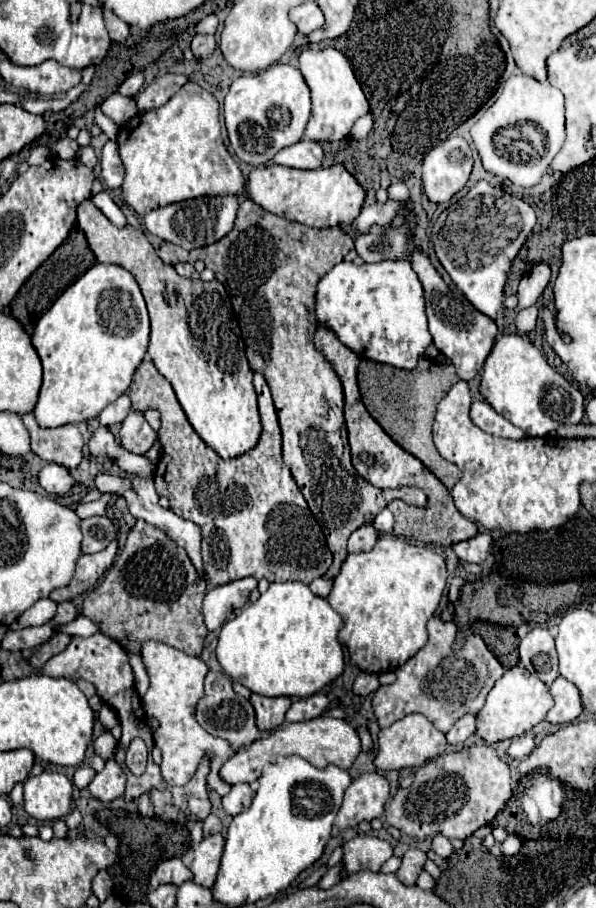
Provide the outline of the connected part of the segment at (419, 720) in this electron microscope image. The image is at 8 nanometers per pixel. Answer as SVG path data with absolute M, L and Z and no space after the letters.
M408 714L402 720L378 732L378 748L372 762L378 770L402 770L422 766L424 762L440 756L444 750L446 750L444 734L436 730L432 722L428 722L422 714Z

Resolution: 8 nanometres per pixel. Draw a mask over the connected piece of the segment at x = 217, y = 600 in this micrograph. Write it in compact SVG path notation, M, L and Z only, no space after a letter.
M242 578L208 590L202 606L206 628L208 630L220 628L234 610L240 610L248 602L250 592L256 588L256 584L258 584L256 578Z

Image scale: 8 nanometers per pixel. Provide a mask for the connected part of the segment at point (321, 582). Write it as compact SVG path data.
M318 578L318 580L312 580L312 582L310 582L310 590L312 590L316 596L322 596L322 598L328 596L330 588L332 588L332 580Z

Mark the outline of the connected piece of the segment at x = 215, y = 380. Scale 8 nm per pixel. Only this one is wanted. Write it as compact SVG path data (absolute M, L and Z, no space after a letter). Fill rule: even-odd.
M90 200L78 206L78 226L86 234L88 246L98 262L118 264L136 278L148 304L152 326L148 354L158 372L172 384L196 434L220 458L236 458L254 448L262 426L252 386L252 370L224 286L218 280L202 282L176 274L174 266L158 258L142 230L130 224L122 228L114 226Z

